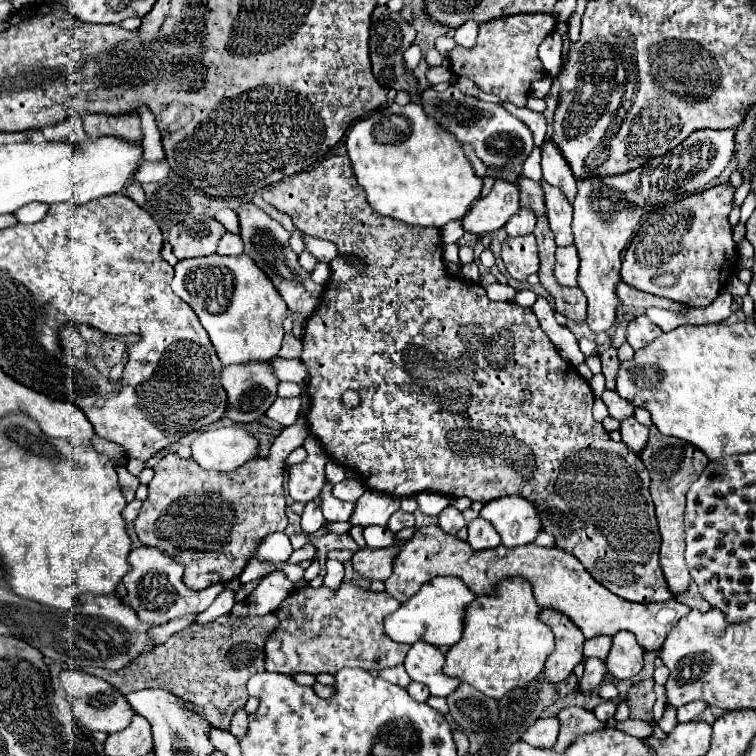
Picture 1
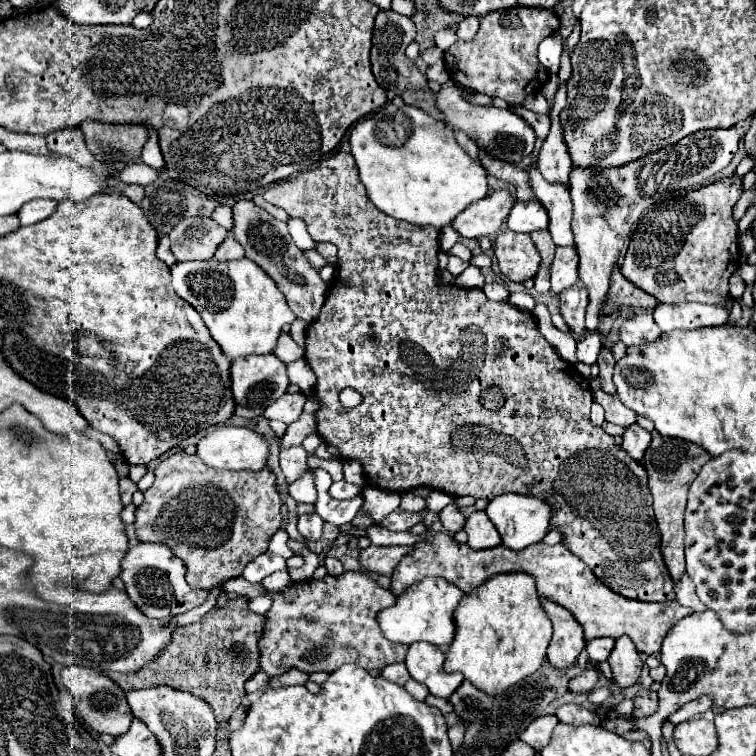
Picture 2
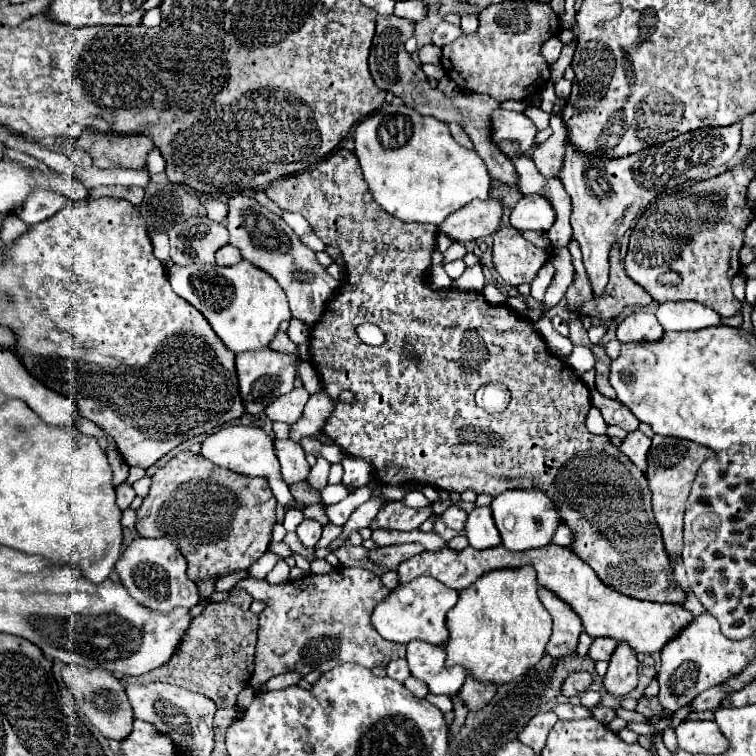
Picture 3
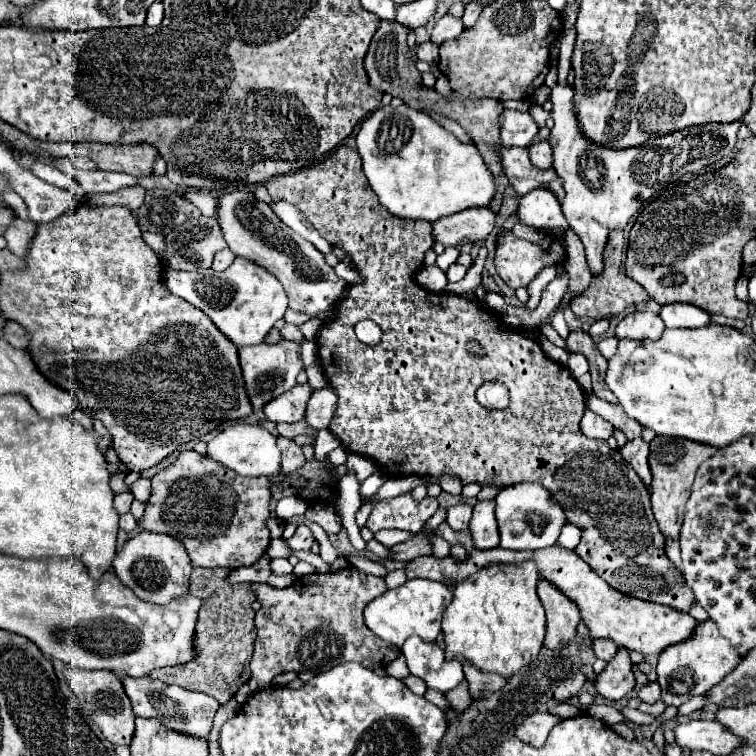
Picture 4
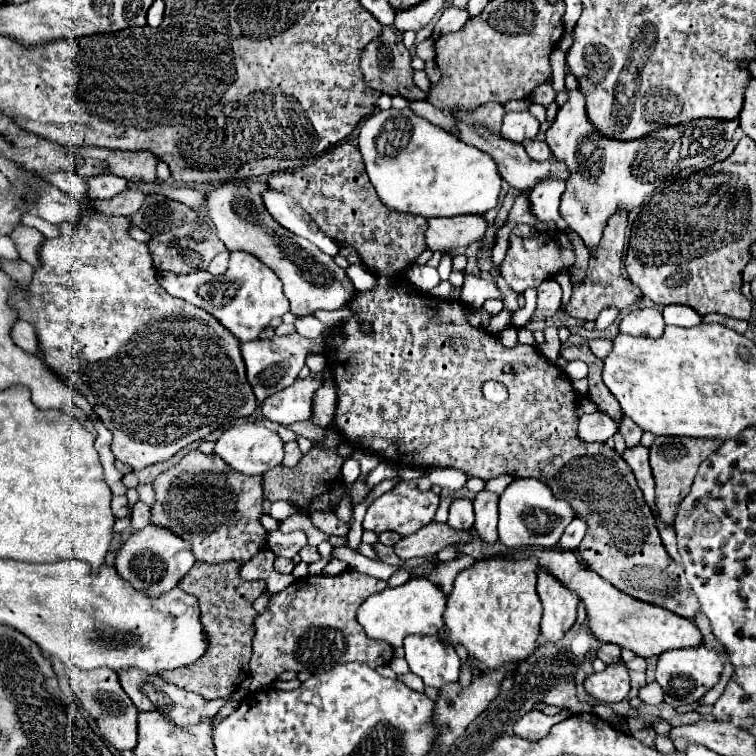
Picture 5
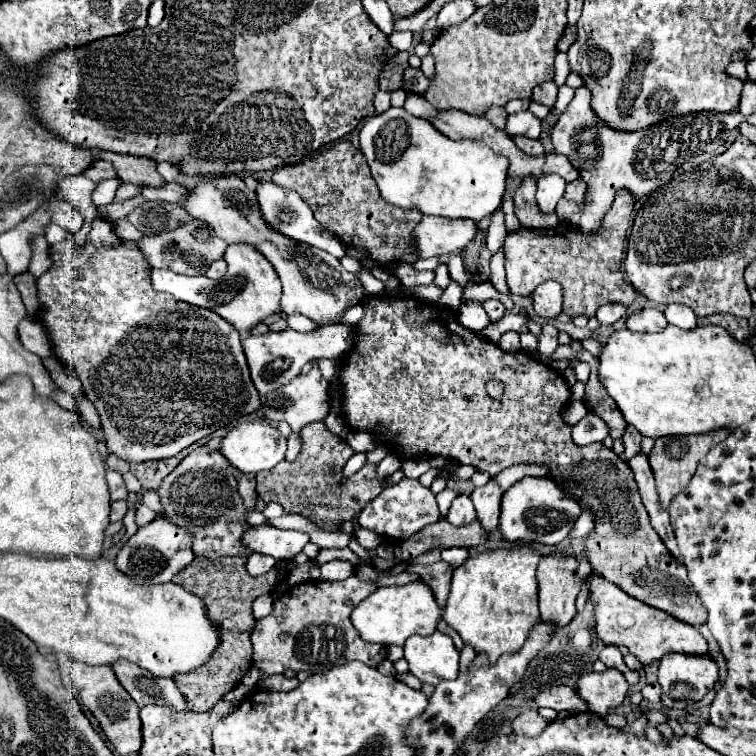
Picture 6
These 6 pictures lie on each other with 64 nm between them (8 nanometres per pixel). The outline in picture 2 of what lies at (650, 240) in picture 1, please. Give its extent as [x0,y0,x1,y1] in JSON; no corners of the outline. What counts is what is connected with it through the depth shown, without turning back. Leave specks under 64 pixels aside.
[620,178,742,304]

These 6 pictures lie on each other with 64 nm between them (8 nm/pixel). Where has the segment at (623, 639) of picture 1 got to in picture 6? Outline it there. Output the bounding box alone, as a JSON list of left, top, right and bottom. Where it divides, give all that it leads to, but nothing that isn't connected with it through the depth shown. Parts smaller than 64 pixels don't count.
[578,668,630,716]

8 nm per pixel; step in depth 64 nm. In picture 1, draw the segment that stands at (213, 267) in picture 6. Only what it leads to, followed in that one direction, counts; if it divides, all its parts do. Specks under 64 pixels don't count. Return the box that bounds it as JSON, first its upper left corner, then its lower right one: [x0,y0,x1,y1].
[218,232,244,256]

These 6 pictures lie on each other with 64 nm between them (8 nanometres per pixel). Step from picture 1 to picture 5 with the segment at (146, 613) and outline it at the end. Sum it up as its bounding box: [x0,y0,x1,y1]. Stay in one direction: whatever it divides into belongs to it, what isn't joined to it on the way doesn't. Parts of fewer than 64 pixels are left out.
[114,526,194,598]

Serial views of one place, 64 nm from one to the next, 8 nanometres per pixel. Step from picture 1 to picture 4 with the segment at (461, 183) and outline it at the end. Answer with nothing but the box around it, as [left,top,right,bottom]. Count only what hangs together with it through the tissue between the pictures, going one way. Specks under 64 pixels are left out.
[356,104,494,222]

